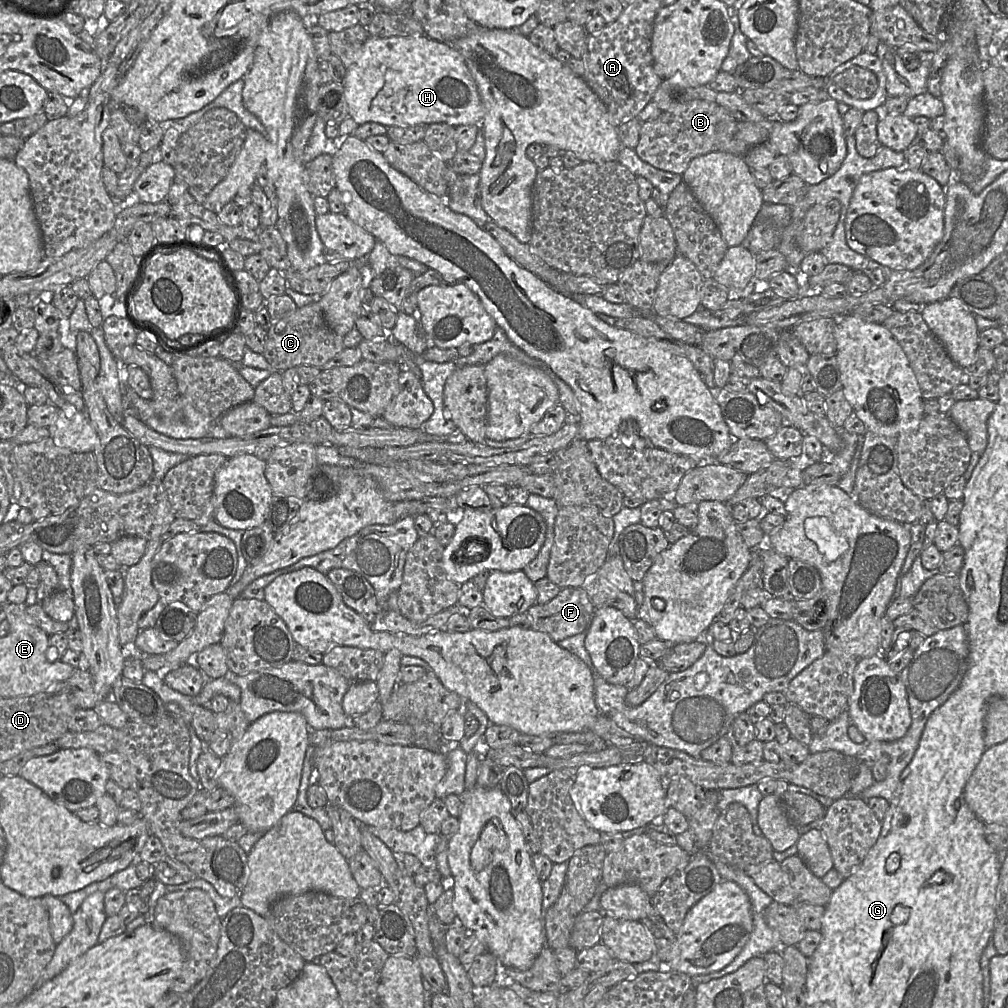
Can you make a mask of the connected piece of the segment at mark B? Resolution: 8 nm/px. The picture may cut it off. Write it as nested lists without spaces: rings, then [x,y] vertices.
[[[693,100],[674,111],[662,112],[655,120],[641,123],[635,152],[651,166],[682,176],[693,159],[717,152],[724,142],[729,142],[736,133],[737,125],[738,121],[717,103]]]

